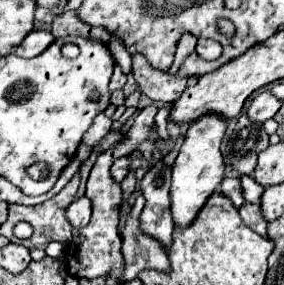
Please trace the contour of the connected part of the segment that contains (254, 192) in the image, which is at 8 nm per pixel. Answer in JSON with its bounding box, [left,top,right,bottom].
[241,175,263,201]

